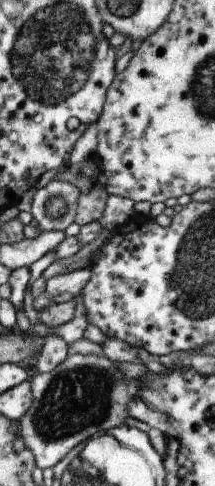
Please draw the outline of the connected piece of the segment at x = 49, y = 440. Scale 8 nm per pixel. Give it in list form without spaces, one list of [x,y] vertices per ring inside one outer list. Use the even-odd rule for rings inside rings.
[[[67,354],[66,358],[56,365],[52,370],[46,373],[36,374],[33,379],[30,380],[30,390],[32,393],[32,402],[30,408],[19,418],[18,428],[19,433],[22,435],[23,441],[27,446],[27,449],[31,450],[35,460],[35,466],[44,470],[44,468],[52,468],[71,448],[74,448],[78,443],[82,441],[87,441],[98,434],[111,433],[114,432],[118,425],[124,424],[124,419],[127,417],[126,405],[130,399],[135,400],[138,398],[137,389],[135,388],[135,381],[129,380],[125,375],[123,375],[114,361],[109,361],[106,357],[100,355],[81,355],[81,354]]]

